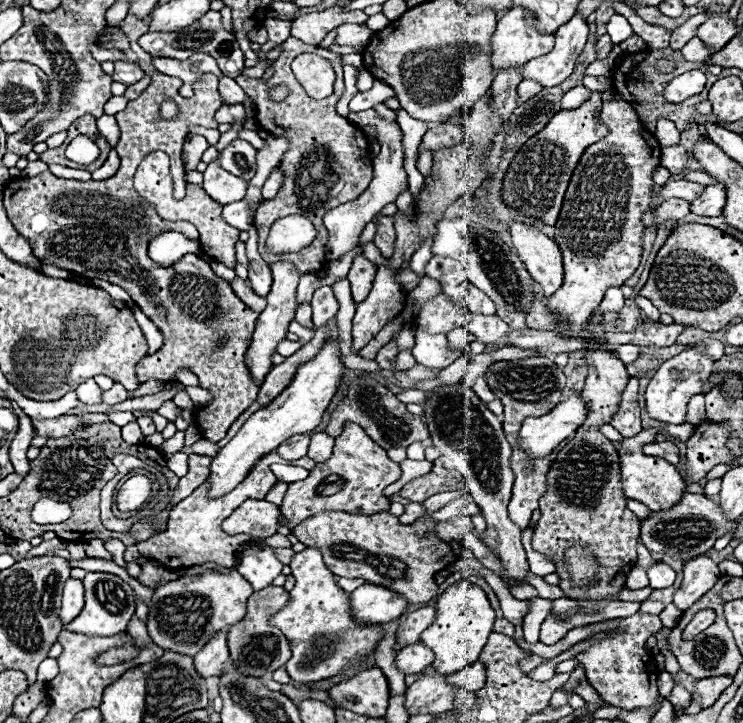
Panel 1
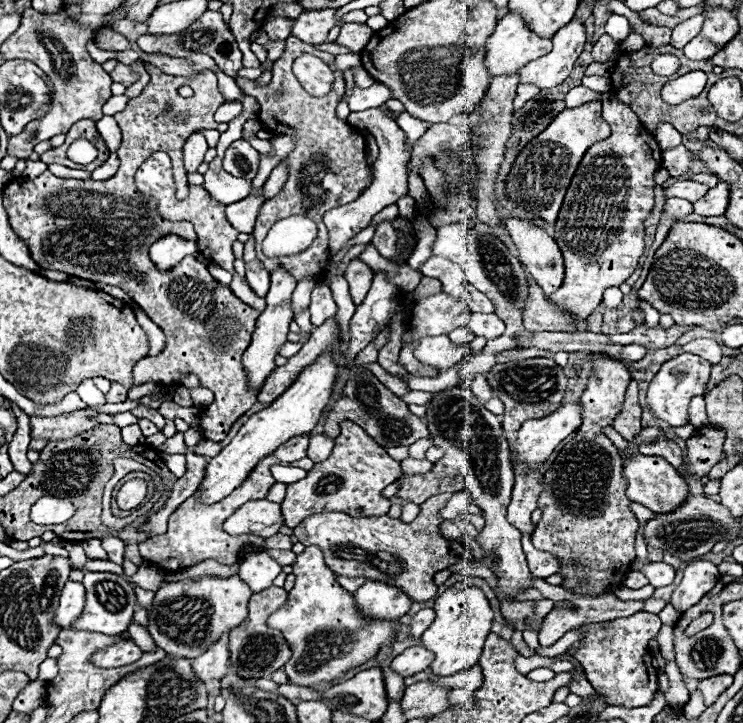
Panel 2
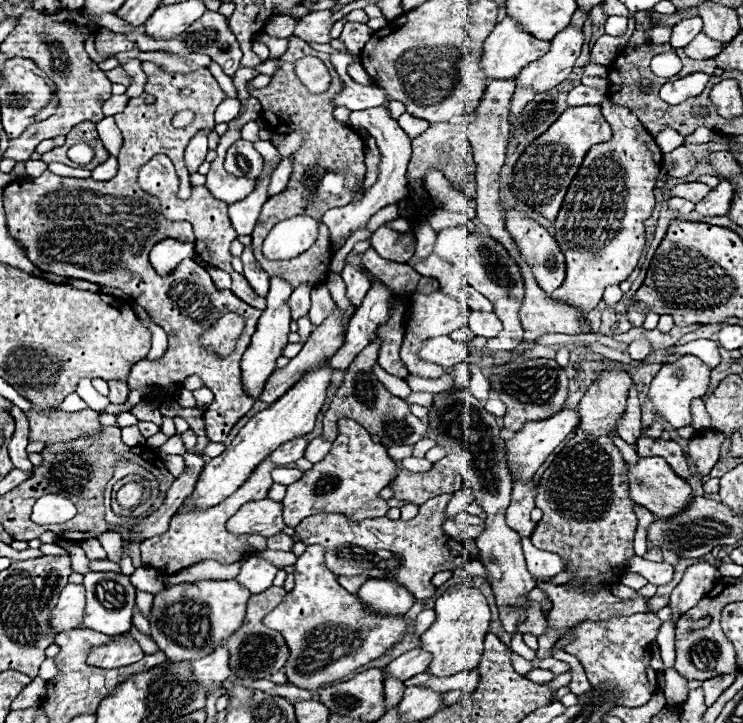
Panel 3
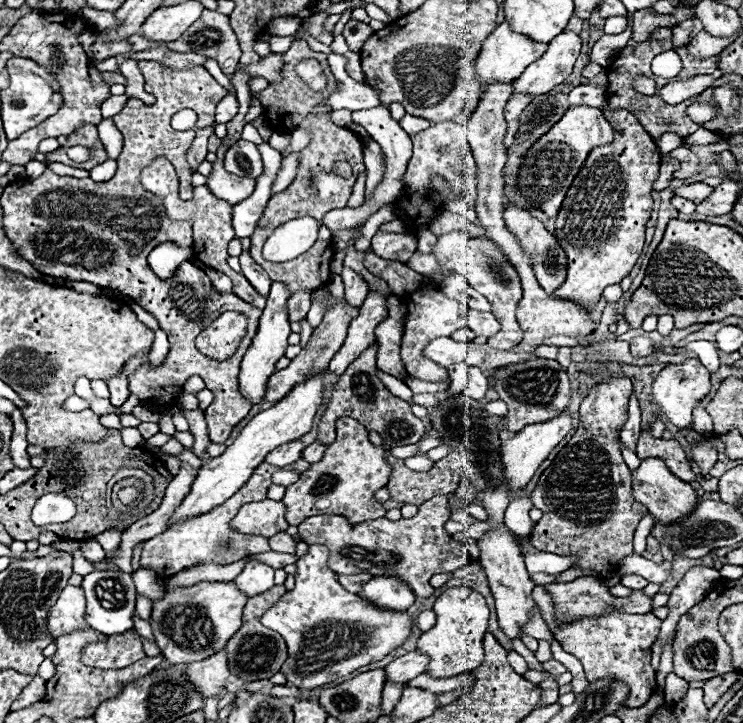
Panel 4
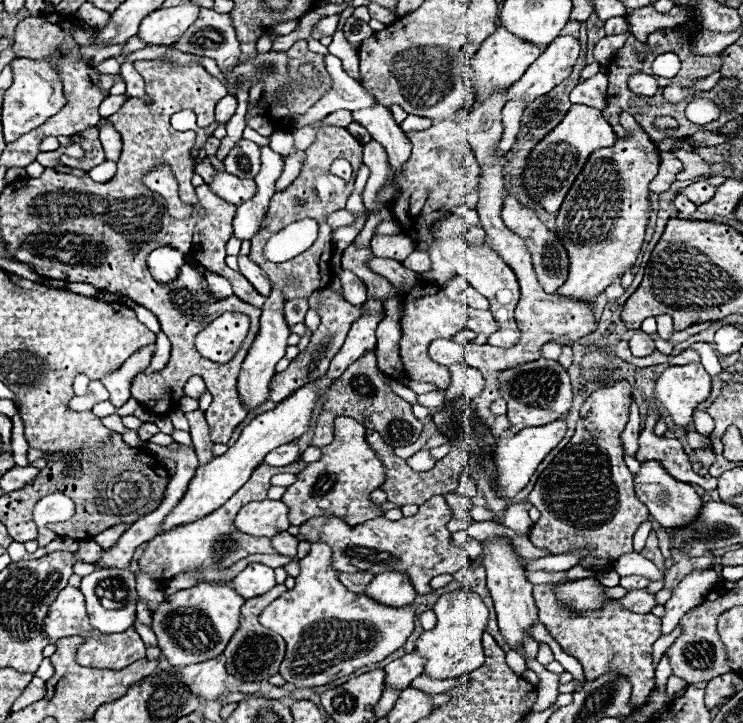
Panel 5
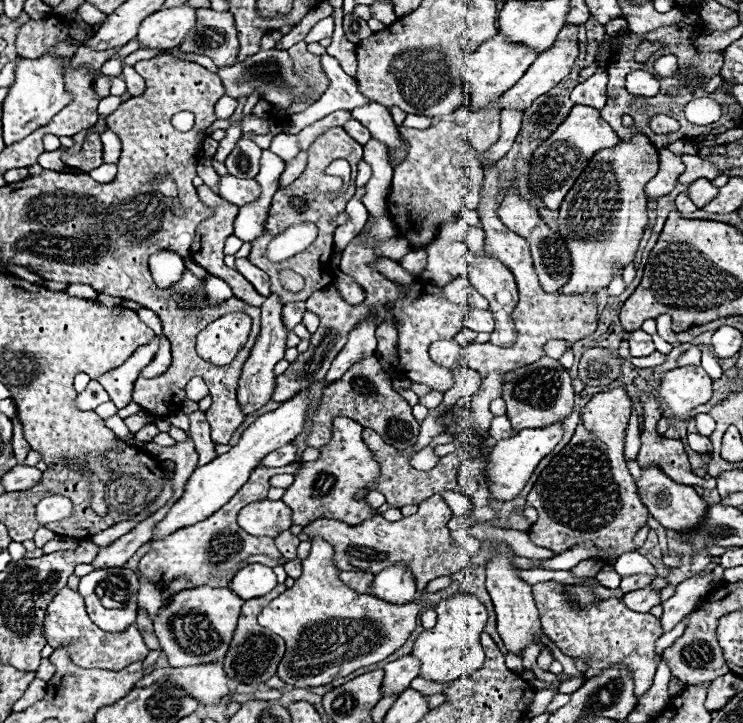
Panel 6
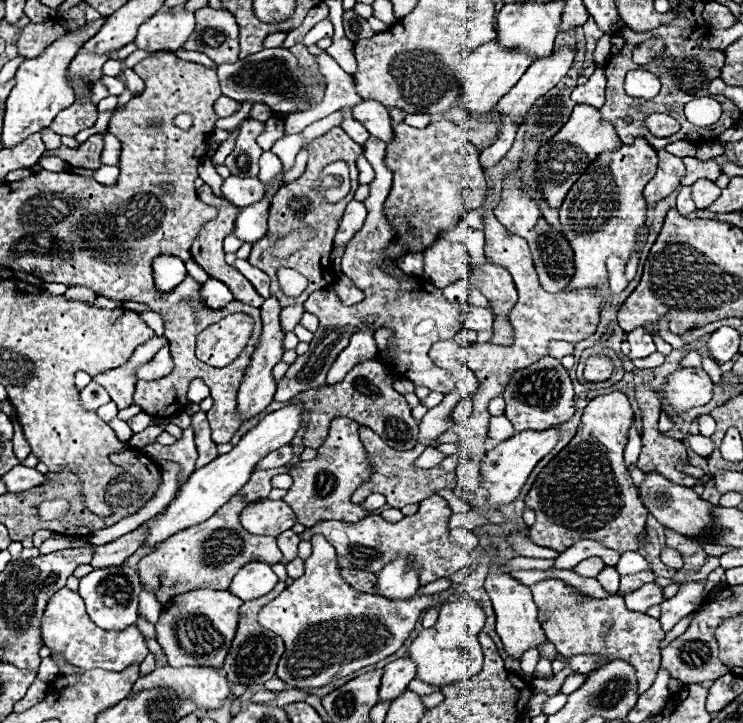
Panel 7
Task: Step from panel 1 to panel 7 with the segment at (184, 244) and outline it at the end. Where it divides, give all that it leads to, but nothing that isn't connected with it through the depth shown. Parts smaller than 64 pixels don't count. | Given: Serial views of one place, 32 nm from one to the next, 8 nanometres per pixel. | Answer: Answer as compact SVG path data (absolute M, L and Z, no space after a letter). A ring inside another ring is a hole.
M158 256L152 262L152 268L156 278L156 288L162 294L168 294L168 290L174 290L186 276L184 262L178 260L176 256Z

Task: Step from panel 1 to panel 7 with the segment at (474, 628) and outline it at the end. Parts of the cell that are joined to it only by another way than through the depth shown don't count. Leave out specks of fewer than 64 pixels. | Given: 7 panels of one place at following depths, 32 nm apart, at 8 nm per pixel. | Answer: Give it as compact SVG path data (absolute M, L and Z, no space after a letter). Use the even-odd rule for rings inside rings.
M474 600L446 602L438 608L440 616L436 626L424 628L408 648L406 658L416 662L416 678L432 686L452 686L454 682L464 682L482 670L482 648L478 644L478 634L486 622L482 608Z

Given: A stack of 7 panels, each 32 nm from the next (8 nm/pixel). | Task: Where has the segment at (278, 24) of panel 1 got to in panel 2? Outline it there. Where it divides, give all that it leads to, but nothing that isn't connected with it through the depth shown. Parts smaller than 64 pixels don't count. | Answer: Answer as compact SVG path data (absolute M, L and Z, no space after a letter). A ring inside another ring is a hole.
M268 18L264 22L264 30L272 40L286 40L292 34L292 26L292 18Z

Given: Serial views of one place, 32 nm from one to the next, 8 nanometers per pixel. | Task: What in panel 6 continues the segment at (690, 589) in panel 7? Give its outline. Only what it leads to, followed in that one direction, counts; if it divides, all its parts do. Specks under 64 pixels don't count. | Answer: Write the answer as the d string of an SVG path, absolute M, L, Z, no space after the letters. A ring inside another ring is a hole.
M708 574L702 578L688 578L676 586L676 594L662 604L664 614L660 622L664 632L670 632L686 614L690 614L692 610L696 610L696 606L700 606L700 602L704 602L704 598L708 596L710 580L712 578Z

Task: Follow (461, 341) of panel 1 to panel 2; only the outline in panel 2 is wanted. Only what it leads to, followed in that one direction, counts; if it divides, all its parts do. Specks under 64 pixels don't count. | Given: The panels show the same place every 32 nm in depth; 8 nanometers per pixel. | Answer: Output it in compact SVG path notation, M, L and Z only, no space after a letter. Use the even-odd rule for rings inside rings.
M468 328L452 330L448 336L450 336L450 340L452 340L452 342L456 342L456 344L470 344L470 342L476 338Z

